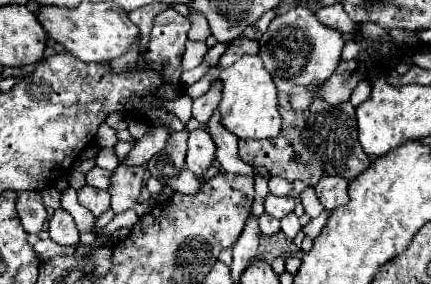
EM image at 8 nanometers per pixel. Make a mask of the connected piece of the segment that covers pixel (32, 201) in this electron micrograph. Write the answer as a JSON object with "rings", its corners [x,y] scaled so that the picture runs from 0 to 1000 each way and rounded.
{"rings":[[[44,676],[44,711],[39,711],[39,746],[53,789],[53,810],[63,824],[90,824],[104,775],[109,775],[109,746],[104,725],[95,711],[95,683],[53,683]]]}

